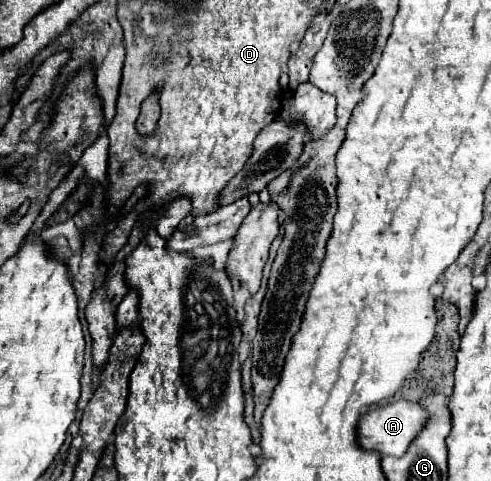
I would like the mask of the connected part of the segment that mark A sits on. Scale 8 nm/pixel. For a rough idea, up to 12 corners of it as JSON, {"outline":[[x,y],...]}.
{"outline":[[422,404],[372,408],[358,426],[360,446],[400,458],[430,422]]}

